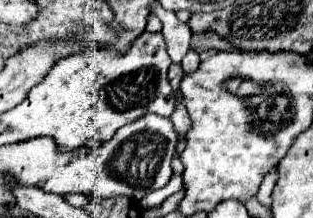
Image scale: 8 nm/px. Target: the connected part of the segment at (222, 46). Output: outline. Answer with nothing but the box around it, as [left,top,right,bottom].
[190,33,242,53]

